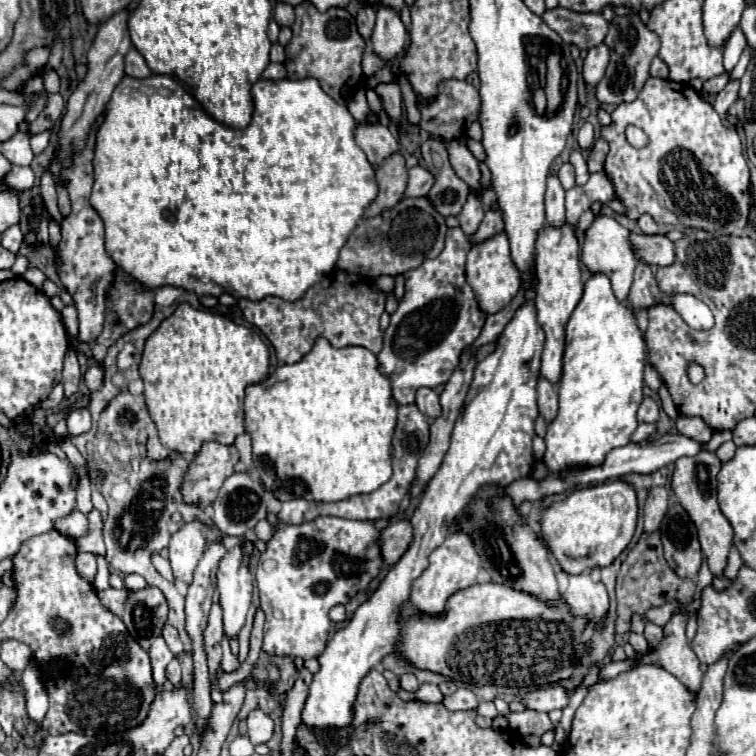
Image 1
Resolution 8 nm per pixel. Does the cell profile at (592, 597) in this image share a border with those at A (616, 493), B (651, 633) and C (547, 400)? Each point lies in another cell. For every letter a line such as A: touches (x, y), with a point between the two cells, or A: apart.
A: touches (580, 572)
B: apart
C: apart

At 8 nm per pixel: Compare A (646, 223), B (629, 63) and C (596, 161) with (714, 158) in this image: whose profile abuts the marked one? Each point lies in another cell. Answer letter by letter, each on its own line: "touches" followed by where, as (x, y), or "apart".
A: touches (652, 217)
B: touches (637, 95)
C: touches (607, 151)

